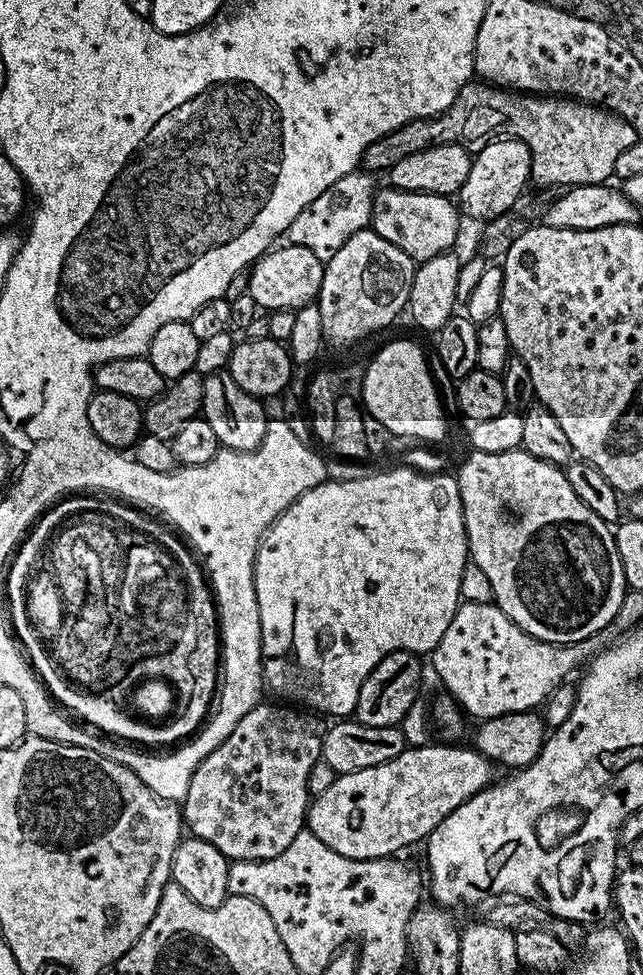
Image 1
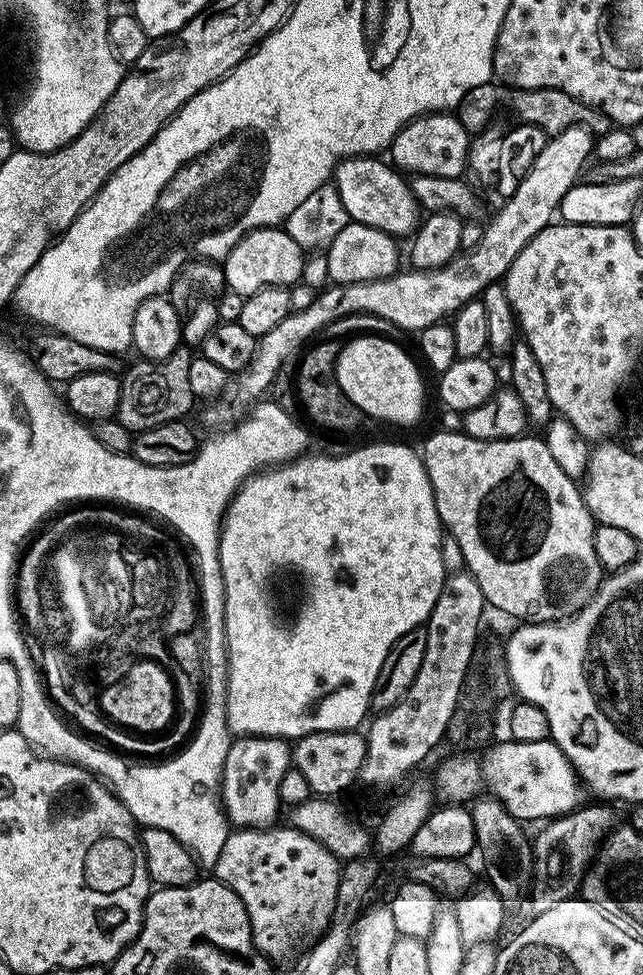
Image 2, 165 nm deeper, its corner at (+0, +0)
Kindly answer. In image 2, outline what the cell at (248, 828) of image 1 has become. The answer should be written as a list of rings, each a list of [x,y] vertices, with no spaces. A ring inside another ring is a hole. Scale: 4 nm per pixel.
[[[242,736],[233,739],[220,775],[220,803],[224,805],[224,813],[228,815],[229,825],[233,829],[270,828],[279,821],[276,820],[279,816],[281,819],[282,805],[278,786],[282,784],[282,778],[290,767],[293,767],[292,749],[287,739],[279,736]]]

